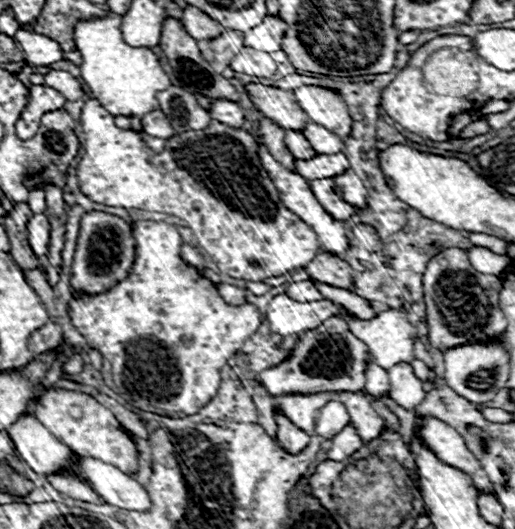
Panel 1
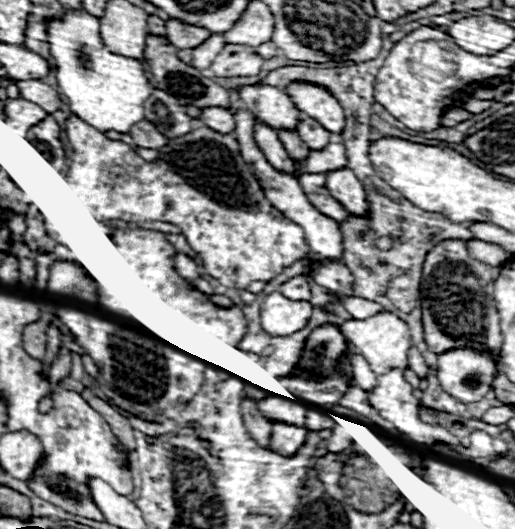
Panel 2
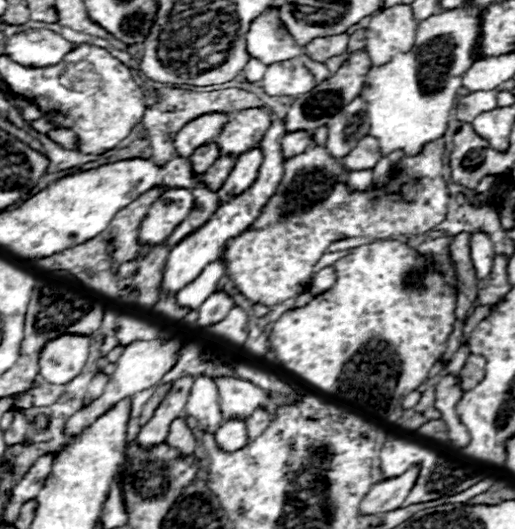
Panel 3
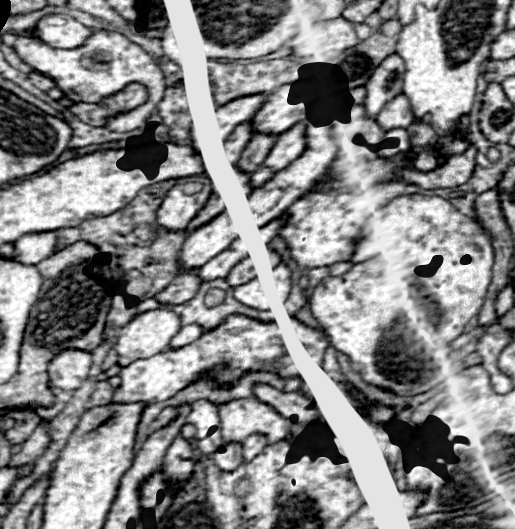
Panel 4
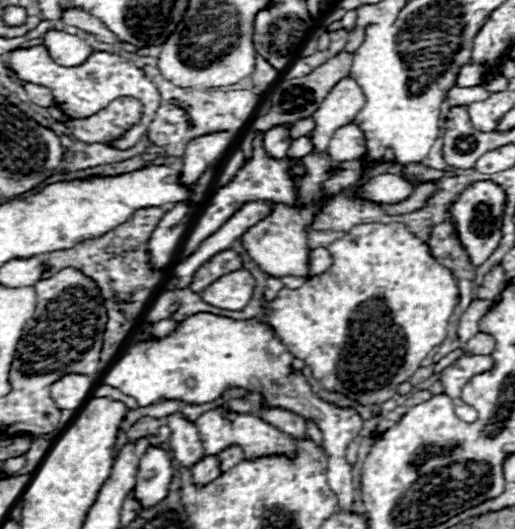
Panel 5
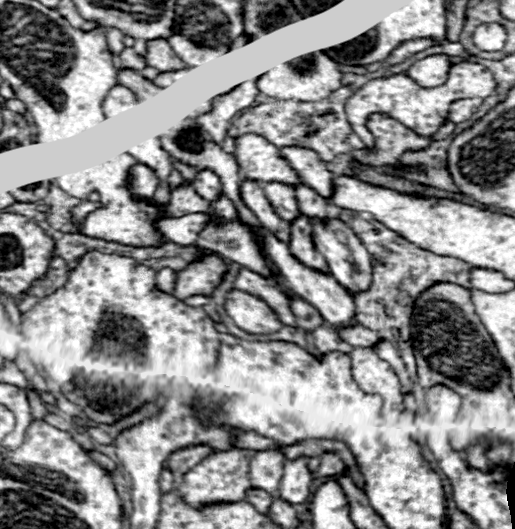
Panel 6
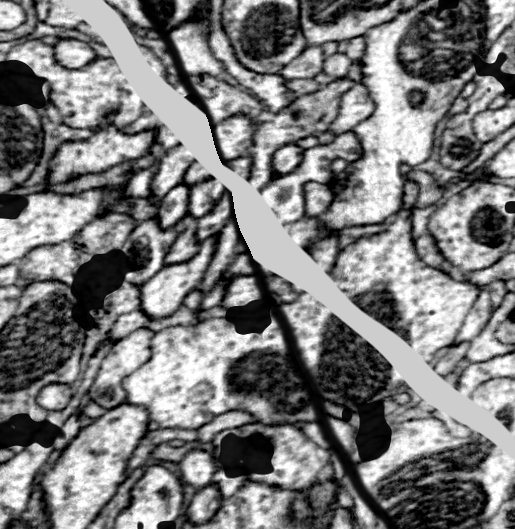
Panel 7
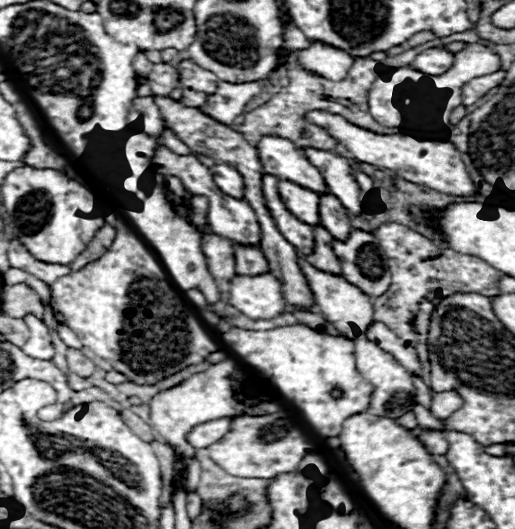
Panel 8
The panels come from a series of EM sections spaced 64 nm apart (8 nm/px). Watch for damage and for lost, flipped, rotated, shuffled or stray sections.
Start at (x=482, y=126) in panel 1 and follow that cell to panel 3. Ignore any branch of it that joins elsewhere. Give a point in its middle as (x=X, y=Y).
(x=67, y=140)

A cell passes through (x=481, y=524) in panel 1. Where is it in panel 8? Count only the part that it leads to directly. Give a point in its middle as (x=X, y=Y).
(x=397, y=474)

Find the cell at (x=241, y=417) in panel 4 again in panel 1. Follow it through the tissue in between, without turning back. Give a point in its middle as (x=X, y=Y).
(x=300, y=409)

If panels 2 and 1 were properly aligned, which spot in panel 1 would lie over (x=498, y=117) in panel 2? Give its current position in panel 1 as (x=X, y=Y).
(x=513, y=132)

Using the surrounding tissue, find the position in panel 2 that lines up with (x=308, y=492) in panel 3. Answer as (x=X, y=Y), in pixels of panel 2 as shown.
(x=202, y=518)

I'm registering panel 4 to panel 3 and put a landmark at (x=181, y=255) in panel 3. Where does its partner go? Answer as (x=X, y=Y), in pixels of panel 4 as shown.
(x=205, y=231)

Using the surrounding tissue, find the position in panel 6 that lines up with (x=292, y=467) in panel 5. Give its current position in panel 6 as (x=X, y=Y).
(x=192, y=500)

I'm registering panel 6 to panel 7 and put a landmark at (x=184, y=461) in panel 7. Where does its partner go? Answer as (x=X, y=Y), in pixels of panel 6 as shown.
(x=307, y=483)

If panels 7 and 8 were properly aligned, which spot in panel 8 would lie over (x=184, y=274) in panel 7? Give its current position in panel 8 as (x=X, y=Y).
(x=320, y=278)

